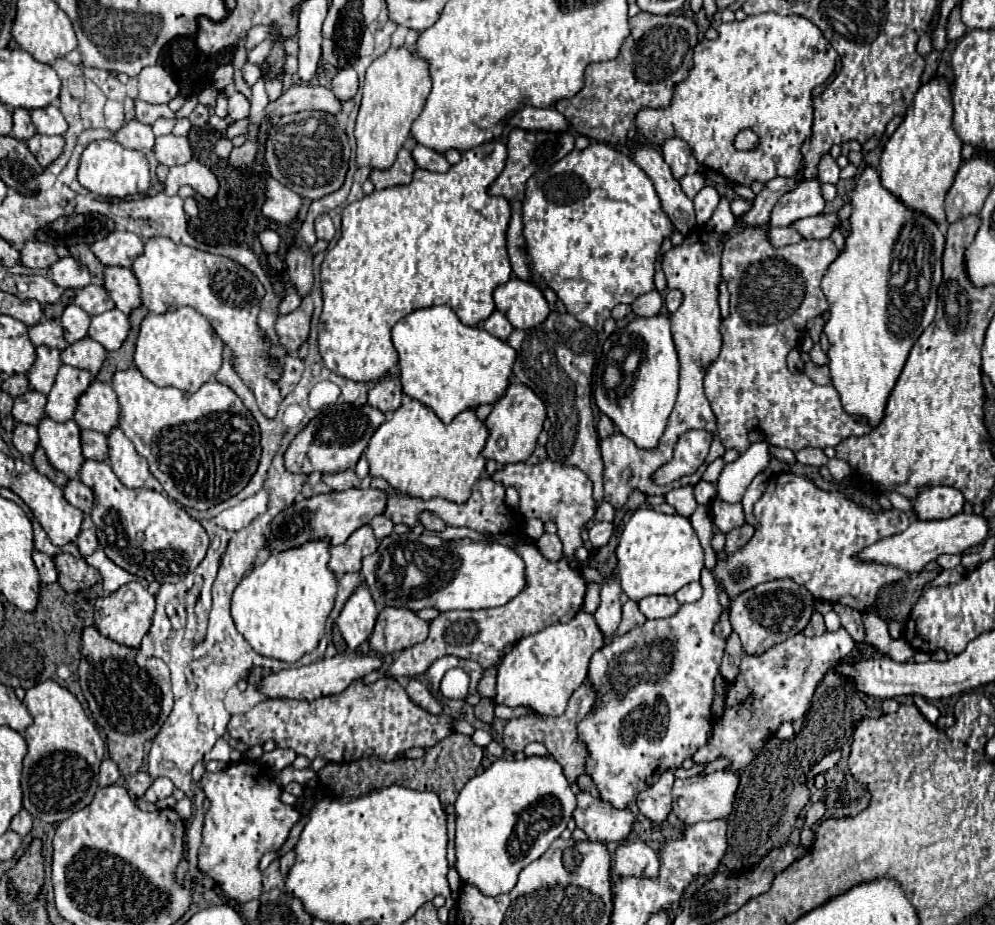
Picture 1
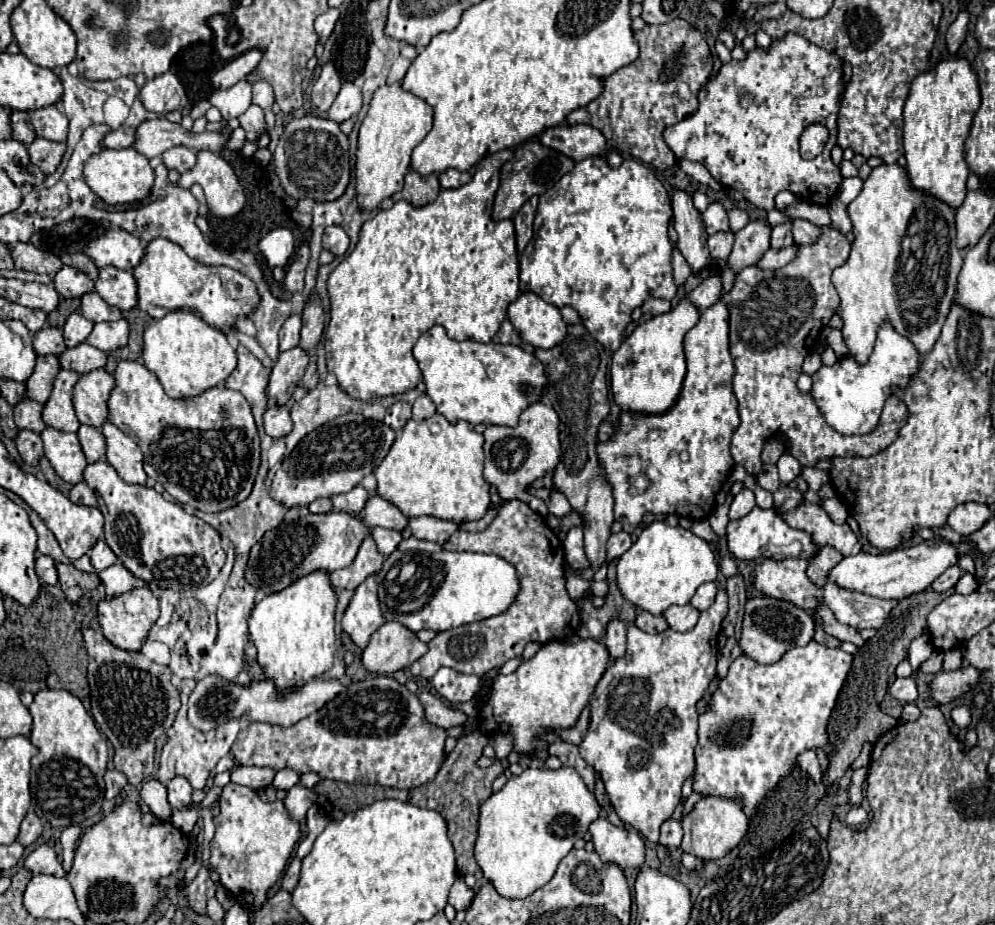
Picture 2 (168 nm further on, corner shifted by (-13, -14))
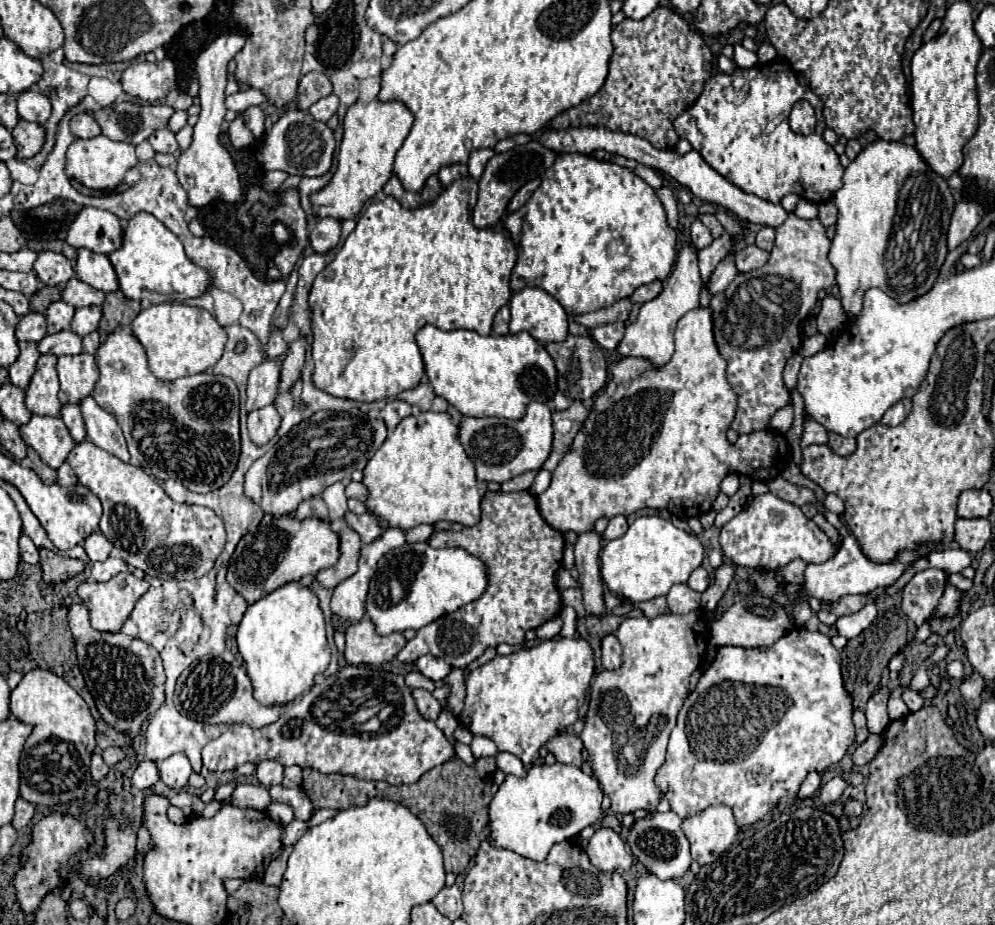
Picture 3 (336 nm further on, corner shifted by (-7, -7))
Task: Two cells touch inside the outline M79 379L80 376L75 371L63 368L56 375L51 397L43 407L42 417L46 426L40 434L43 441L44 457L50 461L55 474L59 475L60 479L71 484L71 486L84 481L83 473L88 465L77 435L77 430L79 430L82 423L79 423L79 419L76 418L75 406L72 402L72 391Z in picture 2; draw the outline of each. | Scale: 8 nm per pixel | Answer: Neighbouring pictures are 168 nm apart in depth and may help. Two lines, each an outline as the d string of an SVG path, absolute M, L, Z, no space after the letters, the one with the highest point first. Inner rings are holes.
M63 368L56 375L51 397L43 407L42 417L46 426L77 434L82 423L79 423L79 419L76 418L72 391L79 379L80 376L75 371Z
M45 426L40 438L44 457L50 461L60 479L71 486L84 481L83 473L88 464L77 434Z

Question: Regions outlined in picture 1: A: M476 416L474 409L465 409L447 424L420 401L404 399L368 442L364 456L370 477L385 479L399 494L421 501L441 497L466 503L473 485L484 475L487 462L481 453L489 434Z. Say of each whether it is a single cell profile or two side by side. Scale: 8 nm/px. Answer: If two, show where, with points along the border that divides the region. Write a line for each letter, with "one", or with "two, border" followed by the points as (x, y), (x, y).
A: one

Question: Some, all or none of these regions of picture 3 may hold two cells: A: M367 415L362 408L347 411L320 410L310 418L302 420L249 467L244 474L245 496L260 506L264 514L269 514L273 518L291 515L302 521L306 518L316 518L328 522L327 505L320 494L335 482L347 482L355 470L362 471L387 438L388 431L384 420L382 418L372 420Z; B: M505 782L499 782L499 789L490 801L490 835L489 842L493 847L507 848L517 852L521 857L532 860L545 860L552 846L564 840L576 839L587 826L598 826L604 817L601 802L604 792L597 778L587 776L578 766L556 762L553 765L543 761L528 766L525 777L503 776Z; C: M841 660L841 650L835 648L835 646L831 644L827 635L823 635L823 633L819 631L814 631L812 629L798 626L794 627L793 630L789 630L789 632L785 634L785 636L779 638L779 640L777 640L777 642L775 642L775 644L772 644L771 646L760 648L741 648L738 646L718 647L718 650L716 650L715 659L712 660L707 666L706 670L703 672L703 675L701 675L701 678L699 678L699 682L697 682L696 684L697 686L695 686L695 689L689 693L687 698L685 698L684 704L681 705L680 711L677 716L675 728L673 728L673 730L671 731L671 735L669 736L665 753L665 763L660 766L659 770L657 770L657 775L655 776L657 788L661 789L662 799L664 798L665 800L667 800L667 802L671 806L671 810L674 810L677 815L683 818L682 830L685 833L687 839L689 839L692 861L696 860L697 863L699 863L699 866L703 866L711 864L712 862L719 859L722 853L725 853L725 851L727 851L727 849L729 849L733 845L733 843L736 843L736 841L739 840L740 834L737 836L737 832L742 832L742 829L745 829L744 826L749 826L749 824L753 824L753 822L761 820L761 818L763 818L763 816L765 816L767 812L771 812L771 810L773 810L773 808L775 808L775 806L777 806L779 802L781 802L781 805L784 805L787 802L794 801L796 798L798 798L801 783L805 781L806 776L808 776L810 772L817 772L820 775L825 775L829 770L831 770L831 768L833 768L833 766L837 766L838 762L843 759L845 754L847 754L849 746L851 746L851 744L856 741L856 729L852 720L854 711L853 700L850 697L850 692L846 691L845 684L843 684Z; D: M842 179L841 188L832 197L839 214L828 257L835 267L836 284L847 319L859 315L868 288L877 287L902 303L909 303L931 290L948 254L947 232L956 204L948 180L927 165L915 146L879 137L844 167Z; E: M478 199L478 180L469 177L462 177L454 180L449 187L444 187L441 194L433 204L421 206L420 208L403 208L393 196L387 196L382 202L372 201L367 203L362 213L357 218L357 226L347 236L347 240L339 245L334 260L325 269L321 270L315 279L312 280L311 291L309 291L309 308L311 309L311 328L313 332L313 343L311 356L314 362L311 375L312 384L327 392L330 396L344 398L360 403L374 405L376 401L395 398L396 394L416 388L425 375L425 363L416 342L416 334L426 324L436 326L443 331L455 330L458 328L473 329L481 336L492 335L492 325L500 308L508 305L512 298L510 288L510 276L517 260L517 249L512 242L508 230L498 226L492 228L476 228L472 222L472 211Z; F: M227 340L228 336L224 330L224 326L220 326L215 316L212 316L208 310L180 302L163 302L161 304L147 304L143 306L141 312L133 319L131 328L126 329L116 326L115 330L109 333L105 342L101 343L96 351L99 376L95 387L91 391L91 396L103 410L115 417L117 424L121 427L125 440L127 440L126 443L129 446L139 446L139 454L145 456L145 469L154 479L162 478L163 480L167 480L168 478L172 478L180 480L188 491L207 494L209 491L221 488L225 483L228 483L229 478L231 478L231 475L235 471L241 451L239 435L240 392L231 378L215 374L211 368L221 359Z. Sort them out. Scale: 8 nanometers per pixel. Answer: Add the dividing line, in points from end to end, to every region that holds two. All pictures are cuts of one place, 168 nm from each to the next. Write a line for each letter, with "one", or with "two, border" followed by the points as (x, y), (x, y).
A: two, border (319, 495), (312, 495), (303, 499), (298, 504), (294, 515)
B: one
C: two, border (683, 819), (700, 813), (711, 805), (724, 804), (731, 810), (736, 824), (742, 828)
D: one
E: one
F: two, border (131, 328), (131, 332), (144, 350), (148, 369), (157, 378), (171, 380), (210, 368)

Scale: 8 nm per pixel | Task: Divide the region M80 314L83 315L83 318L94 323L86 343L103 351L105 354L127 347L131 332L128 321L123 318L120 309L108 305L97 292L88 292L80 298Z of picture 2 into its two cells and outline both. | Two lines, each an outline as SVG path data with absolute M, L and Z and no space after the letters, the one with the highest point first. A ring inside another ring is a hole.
M95 291L88 292L80 298L80 314L92 323L119 321L123 318L120 309L108 305Z
M124 318L119 321L94 323L87 338L89 345L96 347L105 354L127 347L131 328Z

